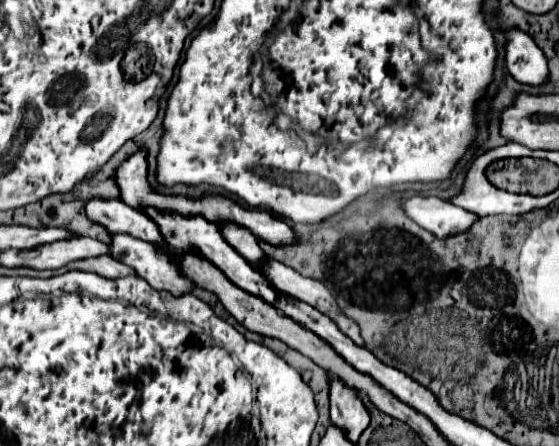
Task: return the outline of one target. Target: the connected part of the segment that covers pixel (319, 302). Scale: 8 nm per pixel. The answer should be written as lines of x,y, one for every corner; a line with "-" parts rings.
269,258
265,260
265,268
259,268
259,270
265,274
265,278
277,290
317,308
321,314
329,316
339,326
339,330
343,334
347,334
357,346
363,346
363,338
361,338
361,332
357,328
357,322
341,312
333,292
325,284
321,284
321,280
305,278
299,272
295,272
293,268
285,266
281,262
269,260

